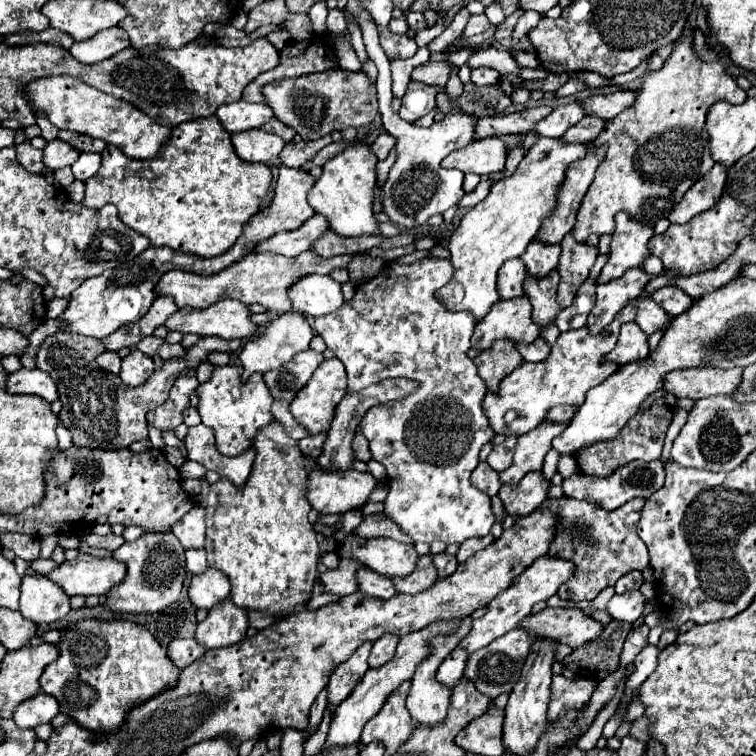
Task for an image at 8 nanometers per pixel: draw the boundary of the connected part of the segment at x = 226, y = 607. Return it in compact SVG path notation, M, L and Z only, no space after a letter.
M232 599L214 605L208 617L198 623L196 641L206 649L218 649L224 645L240 643L248 631L248 611L232 603Z

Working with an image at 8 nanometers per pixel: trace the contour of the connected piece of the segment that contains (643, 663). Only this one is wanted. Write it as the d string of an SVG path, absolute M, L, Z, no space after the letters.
M652 645L644 647L644 649L638 653L638 657L634 659L636 669L634 669L634 673L628 677L628 681L626 681L626 691L624 691L624 697L626 697L626 699L632 699L632 689L638 689L638 687L648 679L648 675L656 669L658 653L660 653L660 649L658 649L658 647L652 647Z

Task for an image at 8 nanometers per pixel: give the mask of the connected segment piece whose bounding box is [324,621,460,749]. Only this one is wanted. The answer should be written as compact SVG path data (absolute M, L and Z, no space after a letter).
M442 621L442 623L434 623L430 625L428 629L420 629L416 633L408 633L408 637L400 637L398 641L398 647L396 647L396 655L392 661L388 661L386 665L382 665L380 669L368 669L364 679L358 683L358 687L352 691L352 695L340 705L340 709L336 711L336 717L332 719L332 725L330 725L330 733L328 733L328 739L324 743L324 749L330 749L334 745L352 745L352 743L358 743L360 741L360 731L364 727L366 721L372 719L372 715L376 715L386 697L400 687L402 681L410 679L414 675L414 669L420 661L426 659L428 655L428 645L426 641L432 639L434 635L440 635L440 633L450 633L454 631L456 627L460 625L460 621Z

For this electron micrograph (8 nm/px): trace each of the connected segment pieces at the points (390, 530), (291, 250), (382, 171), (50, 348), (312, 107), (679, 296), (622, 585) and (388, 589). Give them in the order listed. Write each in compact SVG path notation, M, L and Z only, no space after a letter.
M376 513L376 515L368 515L364 517L362 525L354 531L358 537L370 539L370 537L390 537L402 543L414 543L410 535L406 535L386 513Z
M312 215L300 229L288 231L288 233L276 233L268 241L264 241L256 251L270 251L270 253L280 253L284 257L296 257L304 251L308 251L314 241L330 231L330 223L326 221L324 215Z
M390 151L390 155L384 161L378 161L378 187L382 187L382 183L386 181L386 175L390 171L390 165L396 159L396 151Z
M54 333L42 341L34 357L36 367L50 373L58 385L62 401L60 419L72 433L74 445L86 445L88 449L122 449L134 441L148 439L146 413L168 397L174 379L186 369L198 369L200 363L208 363L206 357L212 351L230 353L230 345L218 337L202 337L194 347L186 349L180 359L164 361L162 369L154 371L154 377L138 387L128 387L120 377L104 371L102 367L96 367L96 357L104 351L100 339L76 333Z
M328 69L328 73L312 73L304 77L292 77L292 79L280 79L272 81L262 89L268 107L272 107L276 119L280 119L288 127L296 127L296 131L306 141L320 139L324 135L330 135L334 129L346 129L346 127L366 127L374 121L378 115L378 101L376 101L376 89L366 73L350 73L342 69Z
M672 285L654 291L654 293L652 293L652 299L654 299L668 315L672 315L672 317L688 311L690 305L692 305L692 299L690 299L680 287L672 287Z
M632 571L624 577L620 577L620 581L614 585L616 593L626 593L626 591L636 591L642 585L642 573L640 571Z
M358 569L356 571L356 581L358 581L358 591L366 597L374 599L390 599L396 595L392 589L392 579L390 577L380 577L378 573L372 573L370 569Z

